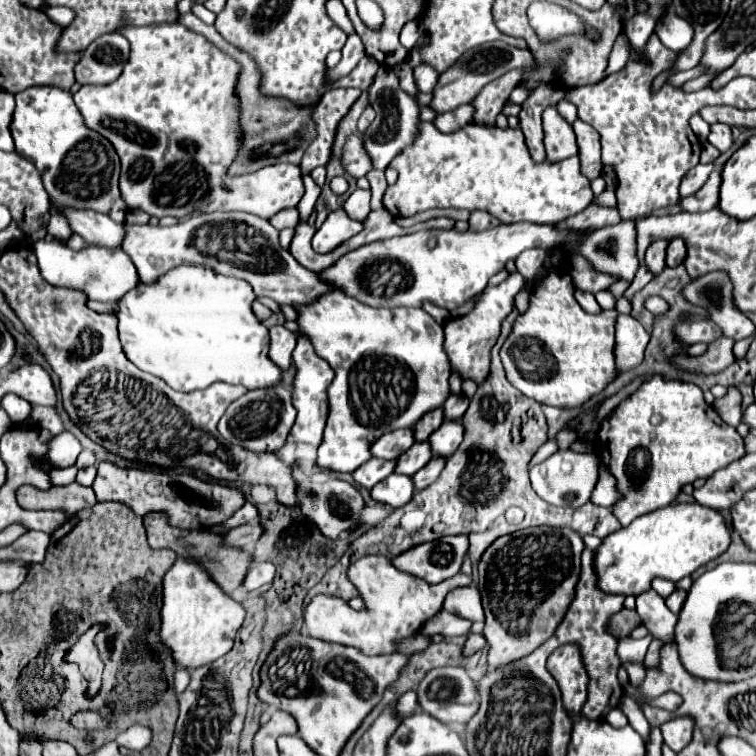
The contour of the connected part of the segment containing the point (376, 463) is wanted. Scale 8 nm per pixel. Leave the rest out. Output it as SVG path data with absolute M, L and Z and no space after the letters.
M369 459L367 463L363 463L355 473L355 481L361 483L367 489L373 489L379 481L383 481L385 477L389 477L395 471L397 461L385 461L385 459Z

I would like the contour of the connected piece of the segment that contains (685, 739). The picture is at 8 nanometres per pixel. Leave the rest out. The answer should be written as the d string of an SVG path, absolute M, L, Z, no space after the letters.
M681 717L681 719L673 719L663 723L659 729L663 733L665 745L671 747L675 753L679 753L685 745L688 745L692 739L693 733L693 719L691 717Z

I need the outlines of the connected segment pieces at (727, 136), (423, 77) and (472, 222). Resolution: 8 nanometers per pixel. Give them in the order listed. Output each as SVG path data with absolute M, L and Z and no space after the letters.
M723 123L711 125L709 143L715 145L719 151L727 151L727 149L733 145L733 133L731 133L731 127L729 127L729 125L723 125Z
M421 64L413 69L417 87L421 93L433 93L437 79L439 79L439 71L435 67L429 67L427 64Z
M471 211L471 217L469 217L469 229L473 231L485 231L485 229L491 229L493 225L497 225L495 217L489 215L487 211Z

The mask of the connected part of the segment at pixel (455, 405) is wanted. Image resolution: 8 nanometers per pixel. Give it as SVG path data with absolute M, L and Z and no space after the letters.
M463 393L457 395L449 395L449 399L443 403L445 409L445 419L461 419L463 413L469 407L469 399Z

